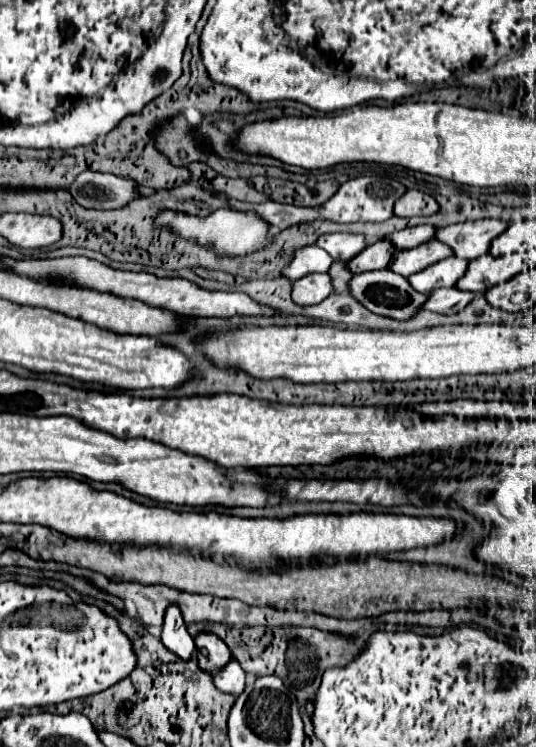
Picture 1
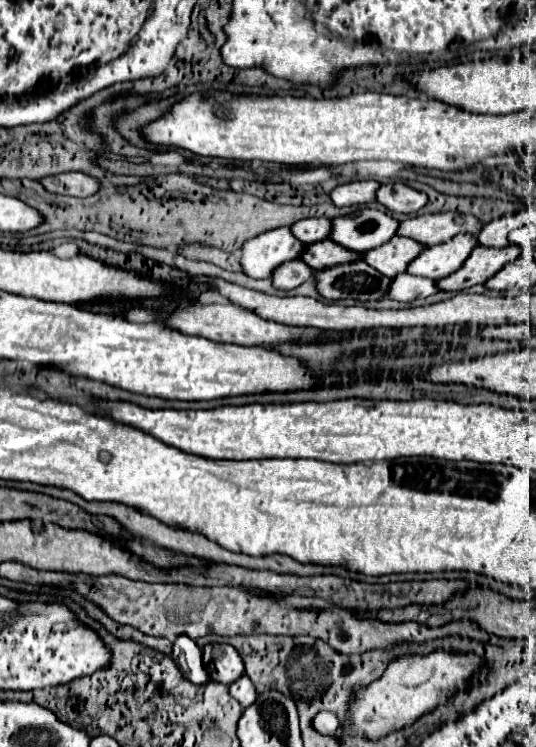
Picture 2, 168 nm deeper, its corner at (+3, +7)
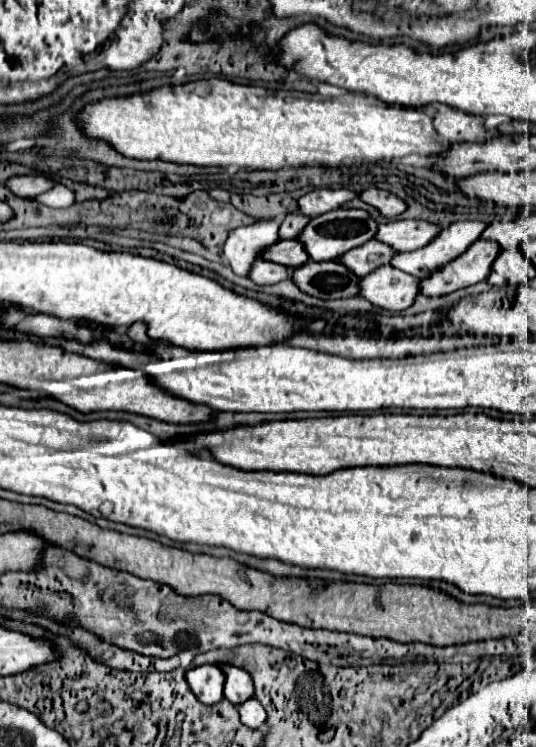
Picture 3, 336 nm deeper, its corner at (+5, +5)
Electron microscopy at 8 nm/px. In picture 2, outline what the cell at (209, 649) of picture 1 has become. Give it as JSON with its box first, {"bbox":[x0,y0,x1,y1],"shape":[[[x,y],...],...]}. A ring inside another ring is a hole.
{"bbox":[202,644,244,684],"shape":[[[206,644],[202,648],[204,668],[208,668],[210,678],[222,684],[232,684],[244,674],[244,664],[236,648],[230,644]]]}

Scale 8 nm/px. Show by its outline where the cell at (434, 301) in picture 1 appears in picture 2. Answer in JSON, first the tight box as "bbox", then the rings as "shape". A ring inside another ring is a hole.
{"bbox":[388,272,440,302],"shape":[[[404,272],[392,280],[388,296],[400,302],[412,302],[416,298],[428,298],[436,294],[438,290],[440,290],[438,284],[432,282],[430,278],[418,278],[418,276]]]}

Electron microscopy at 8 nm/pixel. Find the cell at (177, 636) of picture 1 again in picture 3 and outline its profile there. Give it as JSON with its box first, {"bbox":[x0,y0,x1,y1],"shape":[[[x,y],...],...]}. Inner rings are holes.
{"bbox":[186,664,226,706],"shape":[[[206,664],[206,666],[192,668],[186,674],[186,680],[188,680],[192,692],[196,694],[196,698],[206,706],[214,706],[224,698],[222,686],[224,686],[226,678],[218,666]]]}

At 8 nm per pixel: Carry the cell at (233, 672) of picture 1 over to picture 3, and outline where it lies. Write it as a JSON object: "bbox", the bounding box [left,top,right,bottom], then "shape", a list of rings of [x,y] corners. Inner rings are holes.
{"bbox":[238,698,266,730],"shape":[[[250,698],[242,706],[238,706],[238,712],[240,712],[242,724],[252,730],[258,730],[266,722],[266,710],[256,698]]]}

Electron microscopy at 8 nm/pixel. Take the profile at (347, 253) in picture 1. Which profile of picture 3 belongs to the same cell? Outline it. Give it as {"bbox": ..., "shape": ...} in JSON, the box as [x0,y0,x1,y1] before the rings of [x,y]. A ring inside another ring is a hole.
{"bbox":[278,212,308,240],"shape":[[[290,212],[290,214],[286,214],[286,218],[284,218],[284,222],[280,224],[280,232],[278,232],[278,236],[282,238],[282,240],[286,240],[286,238],[298,238],[298,234],[302,232],[302,228],[308,224],[308,216],[304,216],[304,214],[298,214],[298,212]]]}

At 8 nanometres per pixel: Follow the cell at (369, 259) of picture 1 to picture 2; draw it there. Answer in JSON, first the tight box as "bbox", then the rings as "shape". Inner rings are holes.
{"bbox":[304,240,364,270],"shape":[[[322,240],[316,244],[310,244],[304,252],[304,262],[312,266],[314,270],[326,270],[328,266],[340,266],[348,262],[360,260],[364,254],[360,252],[348,252],[346,248],[340,248],[340,244],[332,244],[332,240]]]}

